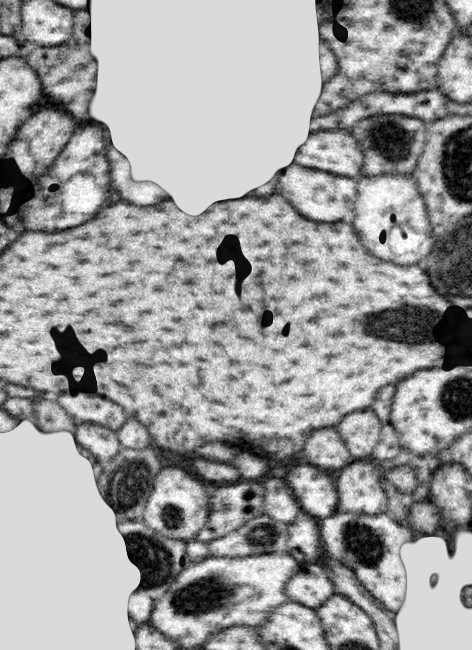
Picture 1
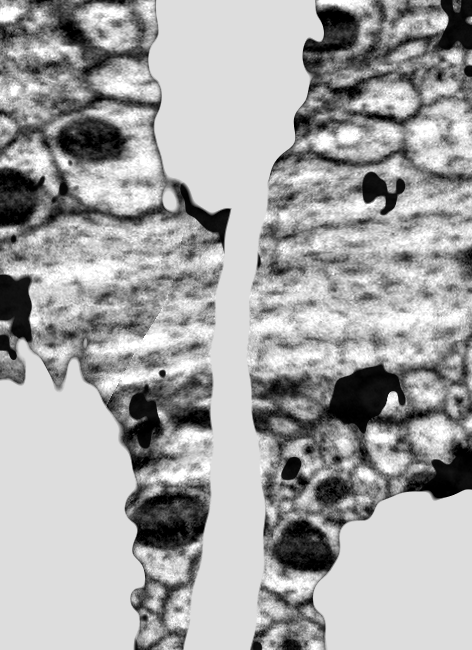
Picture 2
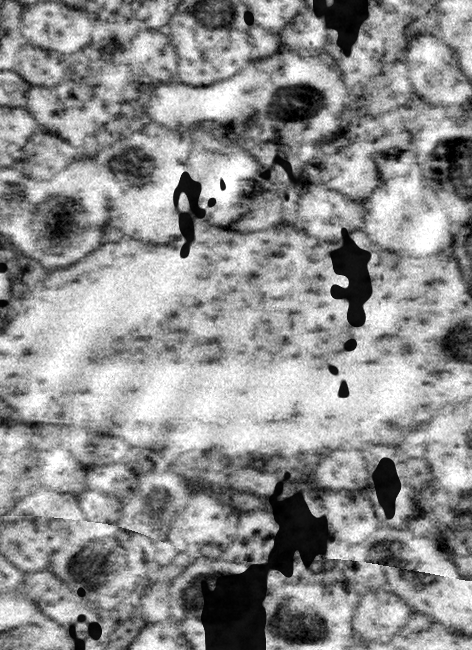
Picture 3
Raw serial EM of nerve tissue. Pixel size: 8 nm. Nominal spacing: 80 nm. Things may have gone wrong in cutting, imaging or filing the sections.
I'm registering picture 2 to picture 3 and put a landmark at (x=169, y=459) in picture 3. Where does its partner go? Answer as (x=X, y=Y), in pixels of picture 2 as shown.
(x=157, y=391)

